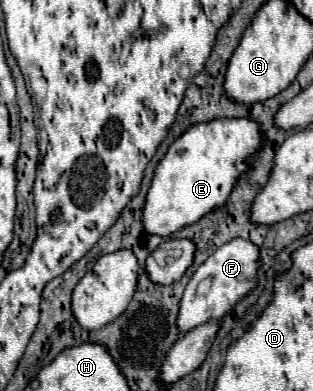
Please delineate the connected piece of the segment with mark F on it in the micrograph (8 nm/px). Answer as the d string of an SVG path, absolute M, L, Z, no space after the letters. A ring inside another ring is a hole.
M232 239L228 241L226 245L218 247L196 271L194 275L190 277L186 289L184 289L184 295L178 303L178 319L176 319L176 327L178 331L184 335L188 333L190 329L198 327L198 325L204 325L212 319L222 319L234 305L238 299L242 299L254 285L254 275L256 275L256 269L258 269L258 247L244 241L244 239ZM204 279L212 279L212 287L206 295L196 295L196 287L200 281Z

